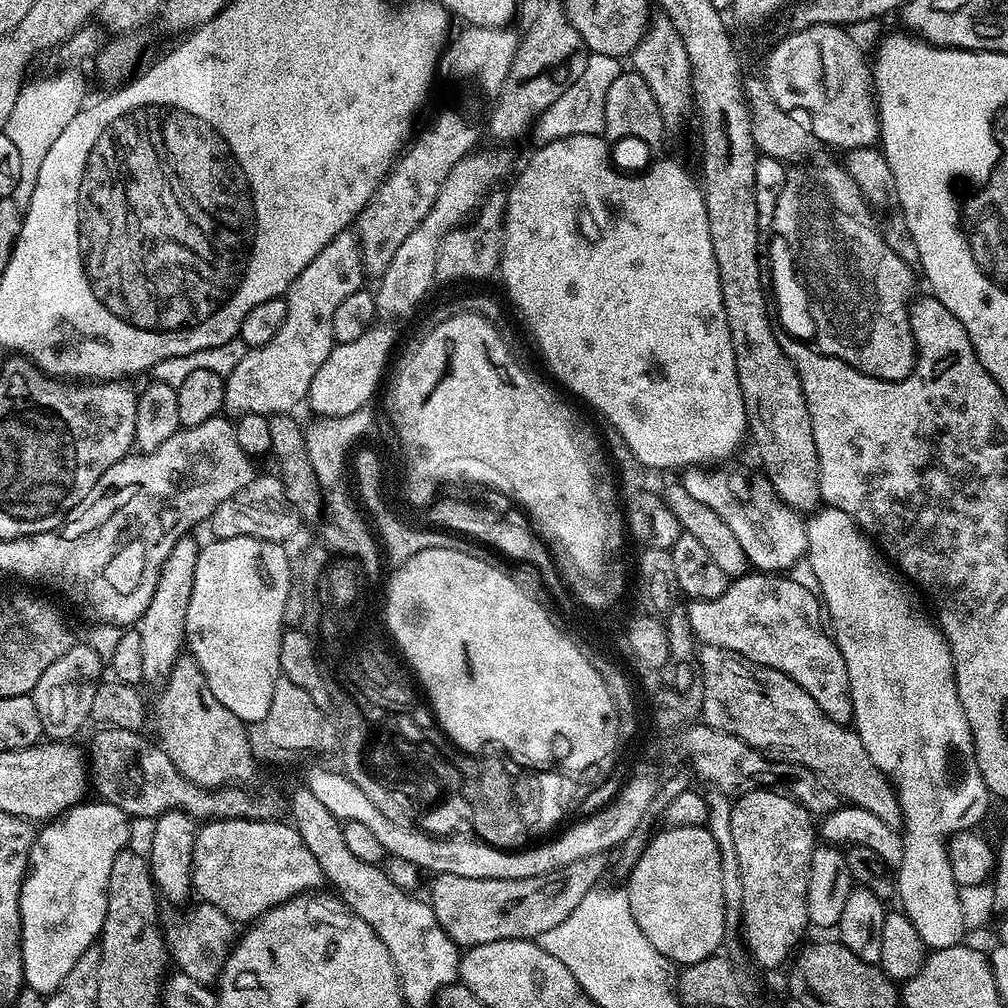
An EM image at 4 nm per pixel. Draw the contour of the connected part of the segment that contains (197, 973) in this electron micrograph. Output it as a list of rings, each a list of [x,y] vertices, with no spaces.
[[[203,902],[197,905],[193,912],[185,916],[180,912],[163,913],[164,940],[168,943],[171,959],[179,971],[185,972],[199,984],[212,986],[219,981],[222,966],[238,939],[238,928],[230,917],[218,910],[218,906]]]

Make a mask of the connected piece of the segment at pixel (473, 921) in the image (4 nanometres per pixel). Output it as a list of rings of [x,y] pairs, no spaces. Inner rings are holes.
[[[602,852],[590,854],[587,858],[578,858],[578,862],[570,862],[570,866],[561,872],[551,872],[538,878],[458,878],[458,874],[435,874],[431,877],[432,885],[426,899],[434,910],[434,918],[438,918],[438,926],[442,926],[442,930],[446,930],[461,949],[499,940],[536,940],[540,934],[564,922],[578,902],[605,879],[608,859]]]

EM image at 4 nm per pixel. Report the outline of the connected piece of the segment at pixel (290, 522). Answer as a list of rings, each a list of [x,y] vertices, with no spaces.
[[[257,475],[238,494],[230,494],[226,502],[214,510],[210,521],[212,536],[217,540],[226,538],[258,538],[259,540],[275,540],[277,542],[288,542],[288,539],[296,532],[296,527],[301,527],[300,513],[292,505],[292,499],[286,494],[284,483],[280,481],[279,475],[272,476]]]

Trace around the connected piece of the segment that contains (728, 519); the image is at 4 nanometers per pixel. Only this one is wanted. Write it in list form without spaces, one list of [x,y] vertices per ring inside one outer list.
[[[693,466],[683,473],[682,483],[686,494],[698,498],[698,502],[710,506],[726,526],[734,533],[734,538],[742,546],[749,565],[757,572],[765,574],[784,574],[792,569],[800,560],[808,555],[808,526],[805,517],[795,512],[786,502],[782,502],[774,486],[768,481],[763,471],[751,472],[748,468],[728,468],[732,466],[716,466],[709,470],[704,466]]]

